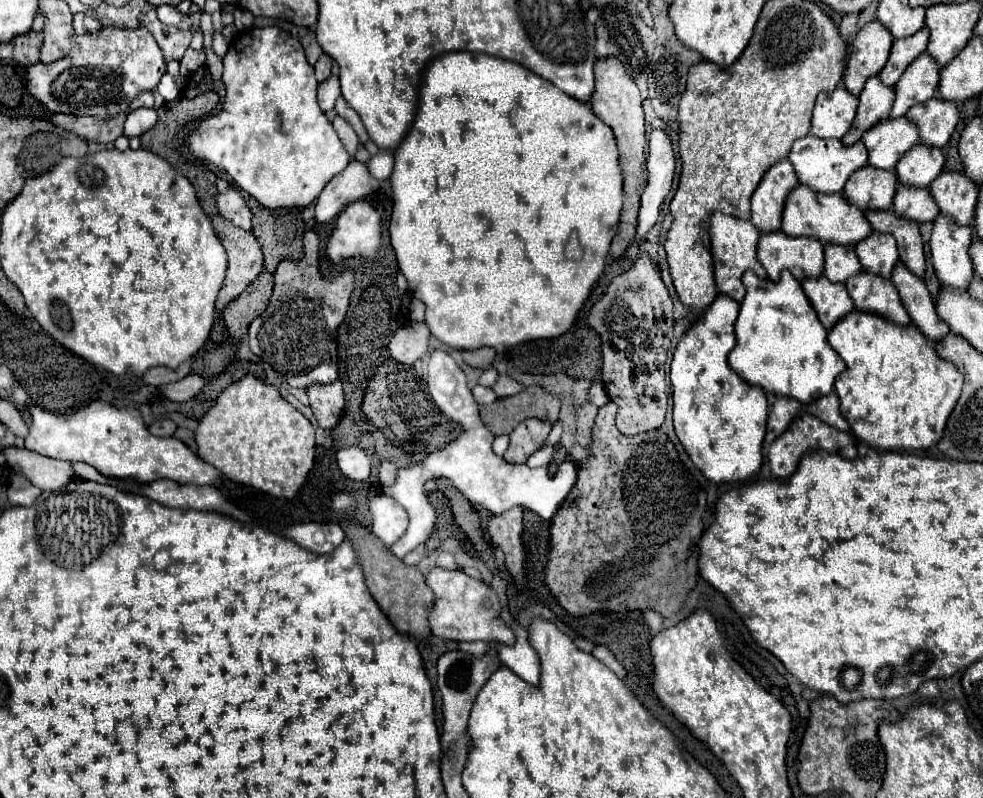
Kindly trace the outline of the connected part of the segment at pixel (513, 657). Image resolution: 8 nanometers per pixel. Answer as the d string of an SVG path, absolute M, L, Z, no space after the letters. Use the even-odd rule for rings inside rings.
M516 628L516 642L512 646L498 644L496 646L498 658L504 666L516 672L522 680L538 686L540 682L540 658L538 652L532 648L526 630Z

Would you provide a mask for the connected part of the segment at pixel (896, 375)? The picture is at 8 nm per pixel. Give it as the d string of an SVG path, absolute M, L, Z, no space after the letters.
M852 310L832 326L828 342L846 362L846 370L836 378L834 388L840 396L840 410L856 438L880 450L928 450L938 444L946 420L960 398L962 376L954 364L936 356L934 344L916 326L896 328L896 324L884 324L880 316L866 316L866 312Z

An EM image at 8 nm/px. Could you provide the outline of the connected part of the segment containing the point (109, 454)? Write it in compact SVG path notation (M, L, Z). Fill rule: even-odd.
M92 402L72 412L72 416L52 414L34 406L28 408L28 412L32 422L28 426L30 434L24 442L30 452L68 462L86 462L104 476L132 478L136 482L166 478L178 484L212 486L222 478L212 464L200 460L184 442L150 434L140 412L134 408L116 408L108 402Z

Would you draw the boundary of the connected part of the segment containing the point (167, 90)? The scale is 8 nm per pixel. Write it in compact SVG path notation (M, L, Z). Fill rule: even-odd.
M168 72L161 78L156 91L164 98L165 102L171 102L180 96L180 91L176 87L175 79Z

